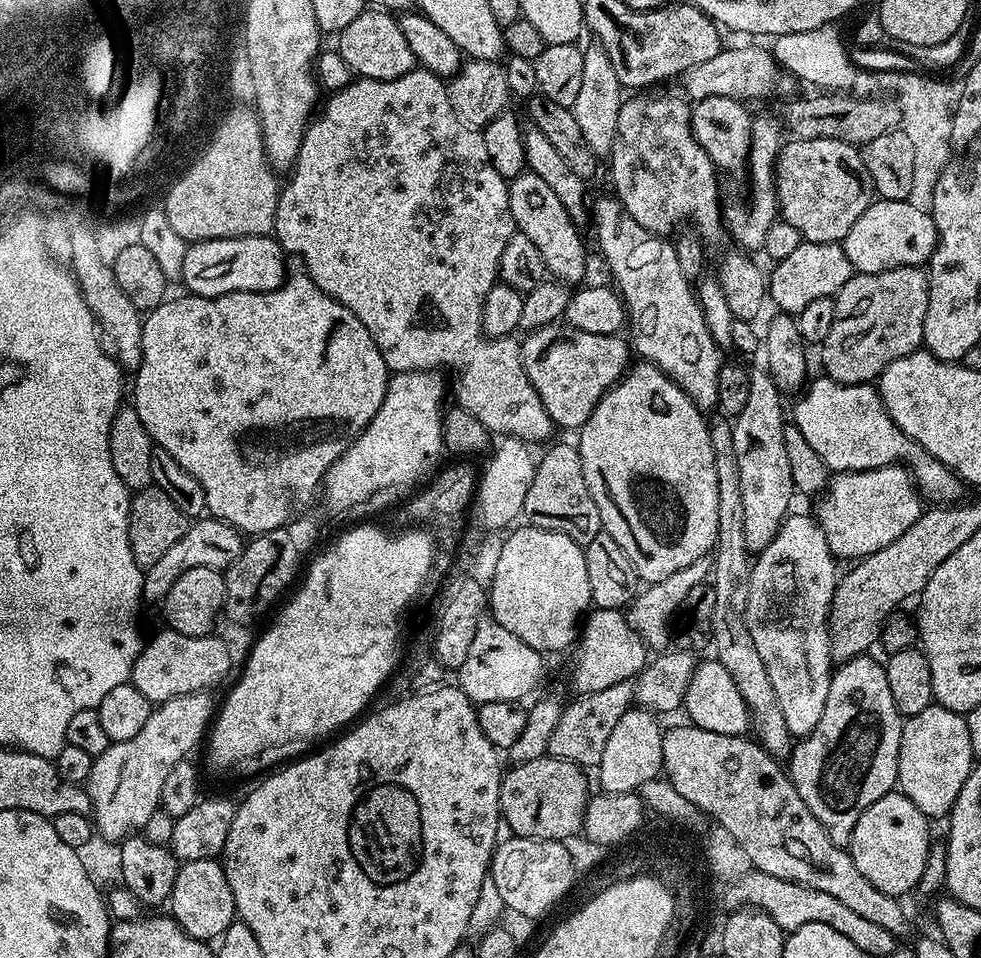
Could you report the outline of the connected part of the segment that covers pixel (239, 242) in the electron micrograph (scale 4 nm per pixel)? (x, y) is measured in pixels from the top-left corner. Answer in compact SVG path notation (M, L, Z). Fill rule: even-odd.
M275 235L202 240L189 247L182 262L182 284L193 296L225 296L235 292L269 292L286 279L286 253Z

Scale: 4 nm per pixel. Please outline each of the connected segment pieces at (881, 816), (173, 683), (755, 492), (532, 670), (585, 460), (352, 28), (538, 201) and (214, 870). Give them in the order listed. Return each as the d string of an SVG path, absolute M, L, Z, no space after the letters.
M899 790L890 791L878 798L874 806L866 806L846 845L862 878L867 878L870 886L882 890L882 894L907 897L916 887L918 878L922 878L922 870L926 866L930 847L928 824L929 817L922 815L918 806L914 806L914 802L910 802L910 798L906 798Z
M171 630L163 631L141 647L130 677L130 683L153 705L164 704L170 698L184 694L208 692L227 678L232 668L232 656L216 634L187 636Z
M751 369L749 376L749 397L746 398L745 409L733 419L732 430L744 505L745 546L751 553L758 554L770 544L781 521L787 517L796 491L782 437L786 423L786 414L782 412L782 393L765 369Z
M485 616L478 624L466 661L457 669L457 685L475 704L496 701L521 701L540 682L544 672L543 655L526 646L517 635L506 630L491 616Z
M636 362L629 367L628 371L620 378L620 383L615 384L602 399L598 402L598 406L594 406L594 410L590 414L590 418L583 426L578 429L578 447L580 457L582 458L582 470L586 474L586 486L590 490L590 494L594 498L594 506L598 506L598 514L600 515L600 526L603 531L610 534L610 538L614 538L614 542L618 542L618 546L622 546L622 550L626 554L626 558L630 558L630 562L634 566L637 577L645 585L653 584L654 582L662 582L662 578L667 578L669 574L675 574L677 570L683 570L686 566L690 566L690 562L698 562L698 558L708 556L716 547L716 535L718 534L718 476L715 474L714 450L711 449L711 438L709 434L709 421L706 419L705 413L694 406L694 402L690 402L690 398L681 390L680 387L672 381L662 370L658 370L653 364L647 362Z
M365 10L338 34L338 51L357 77L365 80L396 80L417 67L414 54L400 29L400 21L387 10Z
M525 170L509 183L508 197L516 231L526 234L526 238L530 238L534 246L538 246L547 275L569 286L579 285L588 268L588 252L576 229L579 228L577 221L566 214L566 206L558 202L558 194L554 194L554 190L550 190L550 186L546 186L546 182L538 178L538 174Z
M198 859L195 862L183 863L179 874L175 876L174 890L168 906L173 919L177 920L191 937L205 942L211 941L210 938L219 939L236 920L236 907L234 906L230 884L226 879L223 865L217 859Z

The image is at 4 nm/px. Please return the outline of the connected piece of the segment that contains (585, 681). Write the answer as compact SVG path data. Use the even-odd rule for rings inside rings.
M593 607L583 621L575 652L572 684L577 688L575 691L580 694L606 690L606 686L618 686L635 681L650 659L648 645L634 631L627 615L619 608Z

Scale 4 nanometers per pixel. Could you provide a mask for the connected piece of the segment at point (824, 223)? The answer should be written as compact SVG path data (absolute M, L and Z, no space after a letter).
M814 138L813 140L789 139L784 147L780 149L780 157L776 159L776 202L778 205L779 219L790 222L790 226L794 226L794 230L798 230L801 241L809 244L834 244L843 241L844 236L850 230L850 226L854 226L854 222L858 222L858 218L862 218L862 214L872 203L874 199L874 189L869 181L868 172L864 168L864 163L860 157L860 148L854 144L846 142L838 142L834 138Z

